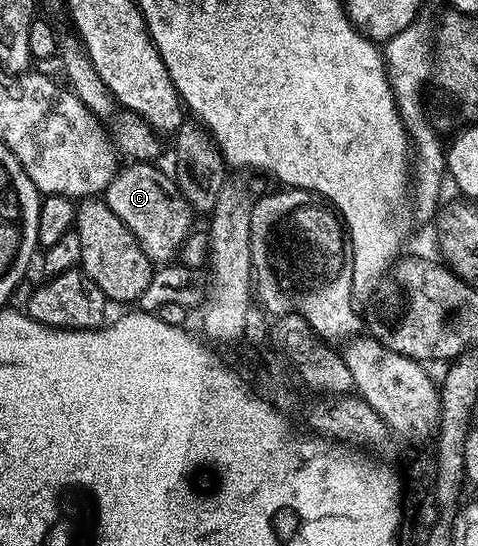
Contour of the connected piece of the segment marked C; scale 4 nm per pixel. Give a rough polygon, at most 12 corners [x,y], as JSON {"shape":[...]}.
{"shape":[[129,161],[103,192],[150,263],[168,264],[194,230],[177,184]]}

